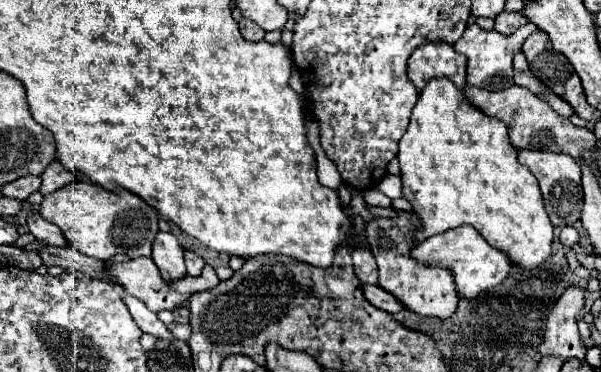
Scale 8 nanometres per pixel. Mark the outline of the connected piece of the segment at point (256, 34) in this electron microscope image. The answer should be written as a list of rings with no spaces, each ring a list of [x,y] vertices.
[[[241,19],[239,29],[241,29],[241,35],[247,41],[255,41],[257,43],[257,41],[263,41],[263,37],[265,37],[265,31],[259,25],[255,25],[253,21],[249,21],[249,19]]]

